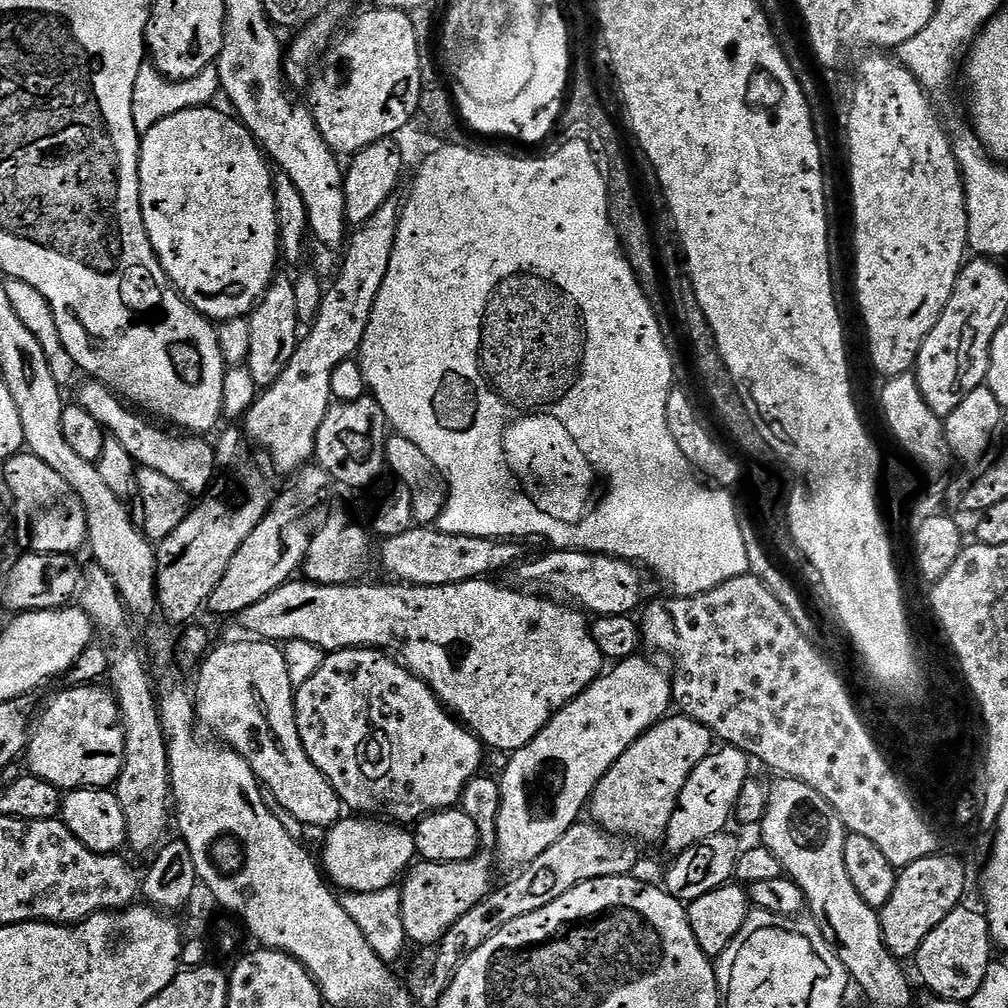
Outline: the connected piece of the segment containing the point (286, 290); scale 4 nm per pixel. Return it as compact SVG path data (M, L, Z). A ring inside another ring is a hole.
M277 275L264 291L263 298L252 309L247 321L250 326L250 354L246 367L254 377L257 389L271 388L274 382L278 382L278 378L282 378L282 370L286 370L286 362L294 358L294 350L302 339L302 325L298 318L293 277Z

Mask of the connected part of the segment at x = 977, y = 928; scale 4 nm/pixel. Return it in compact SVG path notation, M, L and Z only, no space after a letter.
M959 906L946 914L942 922L926 935L914 957L916 968L933 997L968 1002L982 986L989 964L994 960L994 945L983 911Z

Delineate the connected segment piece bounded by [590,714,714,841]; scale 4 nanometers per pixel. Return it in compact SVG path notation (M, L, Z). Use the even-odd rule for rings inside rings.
M687 714L669 715L648 732L643 732L632 743L630 750L626 750L626 754L622 754L622 758L618 758L618 762L614 762L614 766L610 766L608 773L598 782L590 801L591 823L600 825L604 831L614 836L635 838L637 841L663 841L678 798L682 794L682 786L686 786L686 778L690 778L694 766L698 766L698 762L706 759L712 751L714 737L710 729Z

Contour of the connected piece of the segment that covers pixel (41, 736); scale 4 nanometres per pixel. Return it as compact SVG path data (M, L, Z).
M100 686L75 687L58 693L45 706L44 713L37 720L35 717L26 749L27 771L61 790L108 788L115 785L124 765L124 729L117 726L118 708L115 703L110 702L110 692L107 687L104 687L105 689L96 688Z

